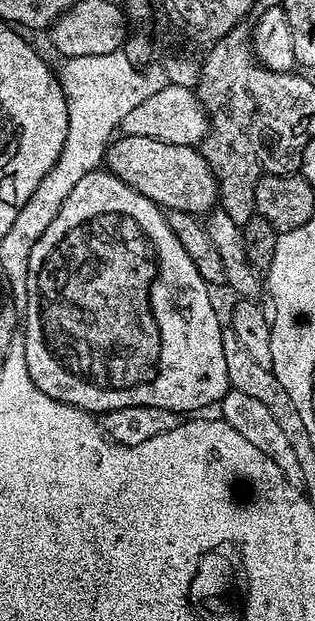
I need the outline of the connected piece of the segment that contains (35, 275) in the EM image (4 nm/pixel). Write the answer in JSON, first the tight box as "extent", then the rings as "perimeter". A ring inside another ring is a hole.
{"extent":[24,170,229,414],"perimeter":[[[97,170],[86,174],[74,190],[70,190],[70,198],[62,202],[62,210],[58,210],[58,218],[46,226],[46,234],[34,242],[34,250],[30,250],[30,270],[28,271],[28,332],[24,342],[26,370],[30,370],[30,378],[34,378],[34,386],[42,390],[42,394],[50,394],[63,404],[80,408],[83,412],[103,414],[110,410],[122,410],[126,406],[162,406],[162,410],[170,410],[181,414],[196,414],[199,408],[219,405],[223,396],[228,393],[229,382],[226,374],[226,354],[222,350],[222,334],[224,328],[220,324],[220,316],[212,305],[210,285],[198,274],[198,266],[190,262],[190,254],[182,250],[182,242],[174,238],[174,230],[170,230],[165,209],[159,204],[150,202],[138,190],[126,186],[114,174],[106,170]]]}

